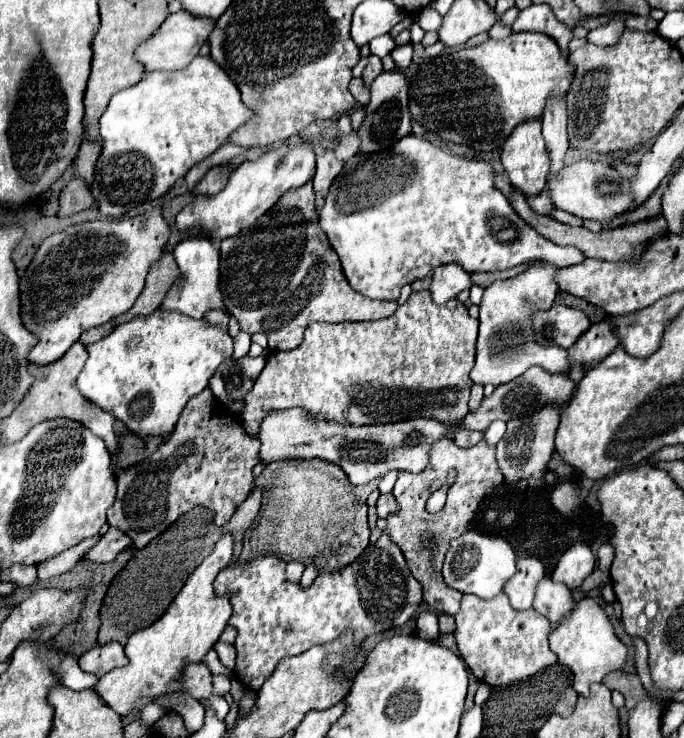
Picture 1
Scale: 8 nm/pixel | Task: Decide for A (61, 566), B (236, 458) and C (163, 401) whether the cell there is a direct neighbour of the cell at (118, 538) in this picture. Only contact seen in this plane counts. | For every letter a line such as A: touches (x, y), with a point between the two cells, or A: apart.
A: touches (90, 547)
B: touches (124, 532)
C: apart

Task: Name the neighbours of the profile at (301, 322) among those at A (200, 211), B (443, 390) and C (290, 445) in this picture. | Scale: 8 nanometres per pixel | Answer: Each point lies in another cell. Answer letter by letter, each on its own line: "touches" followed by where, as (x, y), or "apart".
A: touches (265, 213)
B: touches (332, 323)
C: apart

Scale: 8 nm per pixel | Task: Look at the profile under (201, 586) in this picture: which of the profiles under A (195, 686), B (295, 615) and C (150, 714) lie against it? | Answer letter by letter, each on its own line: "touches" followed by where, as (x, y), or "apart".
A: touches (182, 674)
B: touches (224, 594)
C: touches (144, 706)

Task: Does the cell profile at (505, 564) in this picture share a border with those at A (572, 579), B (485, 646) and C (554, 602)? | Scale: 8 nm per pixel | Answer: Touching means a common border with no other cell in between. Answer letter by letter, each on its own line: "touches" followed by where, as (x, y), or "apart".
A: apart
B: touches (483, 597)
C: apart

